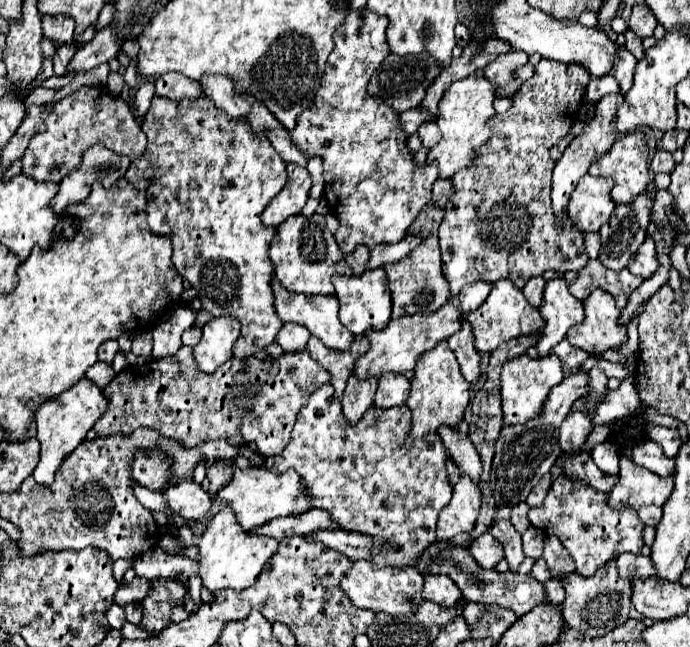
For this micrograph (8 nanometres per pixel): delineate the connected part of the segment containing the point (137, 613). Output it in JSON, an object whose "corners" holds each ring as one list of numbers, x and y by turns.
{"corners":[[134,601,134,603,126,605,126,607,124,607,124,611,126,611,126,619,128,619,130,623,140,625,140,621,142,621,142,605,140,605,138,601]]}

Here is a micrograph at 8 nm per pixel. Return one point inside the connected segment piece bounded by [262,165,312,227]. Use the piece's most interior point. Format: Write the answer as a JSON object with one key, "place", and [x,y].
{"place":[293,197]}

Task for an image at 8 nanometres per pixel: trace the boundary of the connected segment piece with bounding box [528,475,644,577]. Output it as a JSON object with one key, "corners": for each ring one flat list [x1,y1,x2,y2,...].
{"corners":[[560,475,552,483,544,503,528,511,528,519,532,527,544,533,552,533,562,541,562,545,576,563,576,571,584,577,592,577,598,565,604,565,606,561,610,561,610,557,622,553,640,553,644,545,644,525,640,523,634,507,610,509,608,495,596,491,594,487,582,481,572,481,564,475]]}

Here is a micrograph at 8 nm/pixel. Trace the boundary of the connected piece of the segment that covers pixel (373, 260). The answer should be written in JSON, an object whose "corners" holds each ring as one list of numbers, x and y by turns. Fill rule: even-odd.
{"corners":[[410,235,394,245,378,245,378,249,370,251,366,269,380,269,384,265,396,263,396,261,404,259,416,245,418,245,418,237,410,237]]}

